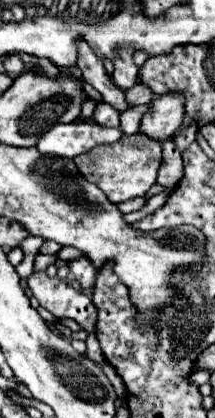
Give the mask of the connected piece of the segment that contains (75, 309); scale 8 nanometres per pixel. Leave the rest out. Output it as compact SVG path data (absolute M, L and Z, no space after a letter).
M44 271L30 275L28 287L32 289L32 293L40 301L40 305L44 309L48 309L54 317L58 317L58 319L70 317L70 319L78 321L84 327L84 331L94 333L96 307L86 295L82 295L74 287L66 285L58 277L48 277Z

